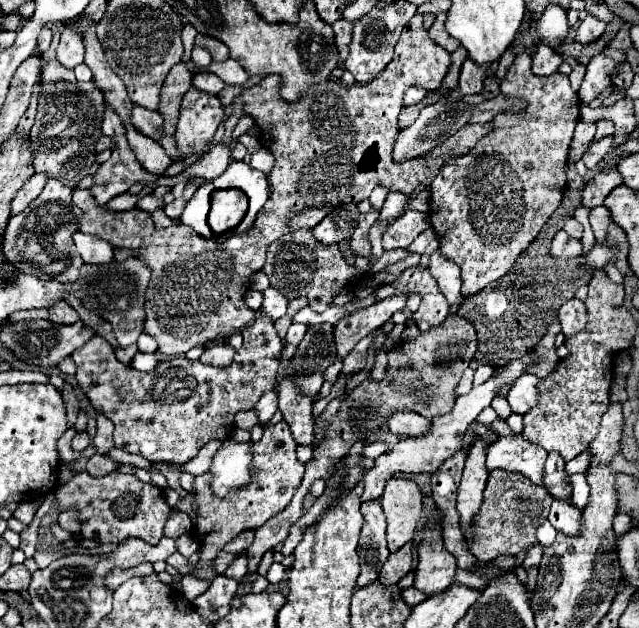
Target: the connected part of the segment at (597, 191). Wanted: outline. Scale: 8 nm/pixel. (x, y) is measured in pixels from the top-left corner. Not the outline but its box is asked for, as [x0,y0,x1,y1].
[583,166,623,208]

